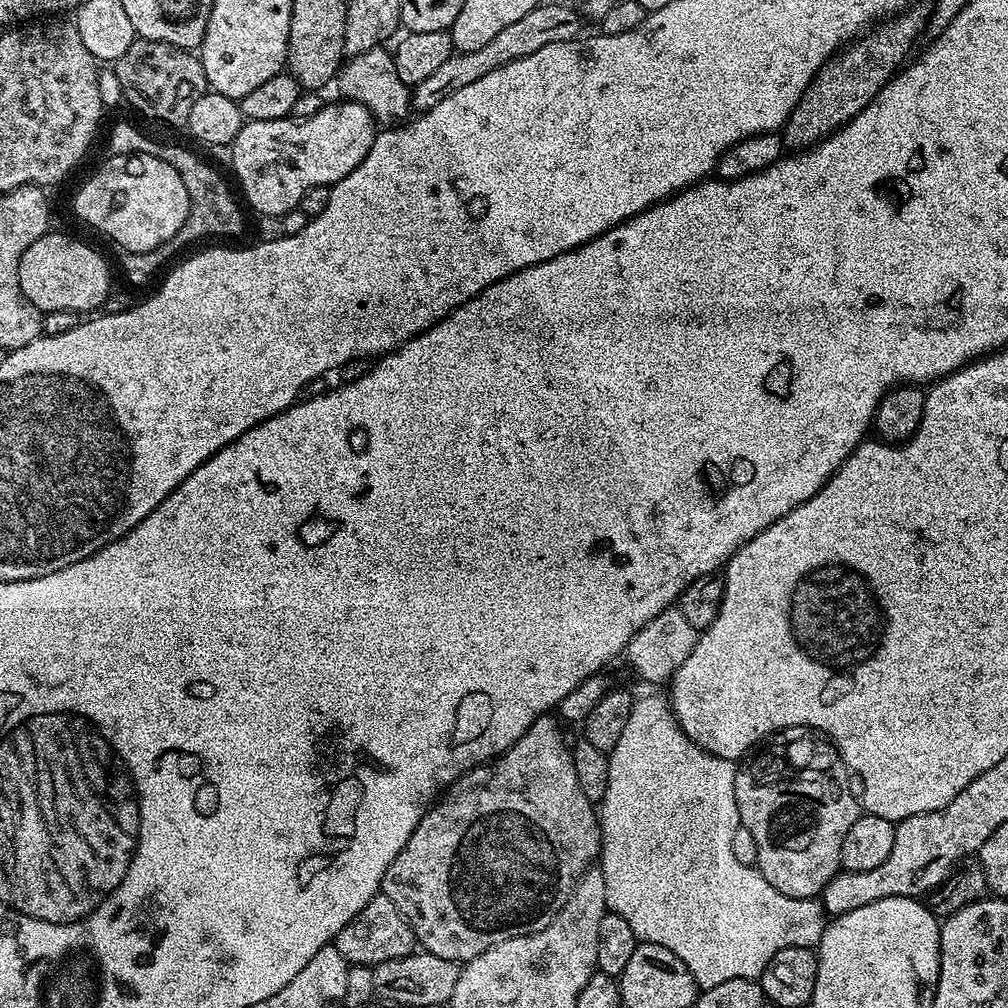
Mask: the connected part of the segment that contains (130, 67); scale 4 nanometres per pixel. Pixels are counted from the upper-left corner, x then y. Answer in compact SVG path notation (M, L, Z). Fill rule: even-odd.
M133 40L130 50L126 50L118 62L118 73L123 99L132 103L142 115L161 120L164 124L187 125L194 102L209 91L199 55L161 40Z

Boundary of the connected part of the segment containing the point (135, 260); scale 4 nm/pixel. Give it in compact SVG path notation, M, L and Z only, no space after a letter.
M132 124L114 125L108 144L112 147L111 151L118 156L130 156L133 152L141 152L170 162L170 166L174 166L174 170L178 170L178 174L182 174L182 182L186 182L186 190L190 198L188 217L178 230L178 234L174 234L174 238L170 238L162 246L149 252L121 251L119 253L120 268L130 283L144 284L155 272L163 273L165 271L164 264L171 265L181 255L179 252L191 240L200 240L203 236L236 236L243 230L244 216L240 213L240 208L236 205L236 200L232 197L227 182L206 161L199 160L194 153L187 152L186 149L179 148L176 144L159 144L158 141L151 140L146 133L139 132Z

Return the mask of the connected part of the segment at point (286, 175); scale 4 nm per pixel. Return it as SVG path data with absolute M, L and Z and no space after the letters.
M341 98L337 104L325 103L318 110L318 114L314 114L305 120L298 120L289 118L287 120L271 120L270 122L258 122L257 120L247 121L240 128L240 132L236 135L235 140L230 145L232 151L232 168L236 171L236 180L240 183L240 188L244 191L244 196L248 199L248 204L255 211L254 213L261 216L285 216L291 208L298 208L300 206L300 199L311 187L322 187L324 185L331 186L337 184L342 178L346 178L346 174L350 174L350 170L354 170L362 162L362 158L366 158L366 154L370 150L370 146L376 141L376 133L378 131L378 124L373 119L372 114L366 106L359 103L359 101L351 98Z

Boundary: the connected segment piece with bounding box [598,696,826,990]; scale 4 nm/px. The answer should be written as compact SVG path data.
M644 696L633 703L630 710L630 716L626 722L626 730L622 730L622 738L618 738L618 746L614 746L612 752L607 753L608 758L608 785L606 786L606 794L602 803L598 808L598 819L600 822L600 854L598 857L598 866L604 875L604 885L606 886L606 902L611 911L617 912L622 918L626 918L626 923L630 925L630 930L634 930L637 941L645 944L657 944L658 946L666 946L666 950L670 950L678 958L682 958L682 962L686 966L686 970L690 970L690 974L694 978L697 989L707 990L714 986L722 986L722 982L730 982L731 980L756 980L764 972L765 966L770 962L770 958L774 958L774 954L778 954L778 950L786 950L787 948L812 948L819 945L820 936L826 927L826 913L822 907L821 901L816 898L806 900L796 900L793 896L782 894L774 886L770 886L770 882L766 882L766 878L761 874L759 867L742 866L742 862L738 862L738 858L734 858L734 850L731 848L732 839L734 838L734 830L741 828L740 815L738 814L738 802L734 798L734 778L738 774L738 768L731 760L724 760L720 756L710 754L704 748L699 748L694 744L689 736L680 729L679 722L676 721L675 714L672 713L672 705L667 699L664 700L660 696Z

